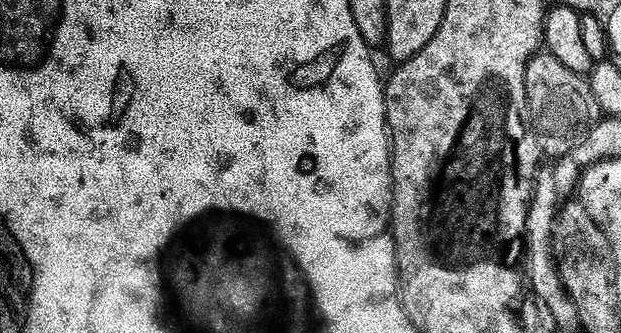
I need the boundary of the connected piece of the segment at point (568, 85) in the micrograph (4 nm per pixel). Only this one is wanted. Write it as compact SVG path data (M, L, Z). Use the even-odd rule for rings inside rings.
M545 49L535 51L528 61L524 69L524 89L527 92L524 107L532 130L538 136L539 148L551 157L576 149L576 145L588 137L592 125L603 118L604 112L592 93L589 78L577 75L568 65L560 65Z

